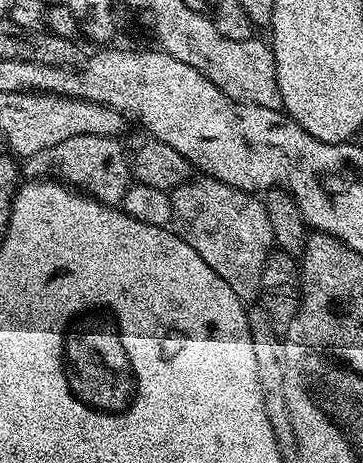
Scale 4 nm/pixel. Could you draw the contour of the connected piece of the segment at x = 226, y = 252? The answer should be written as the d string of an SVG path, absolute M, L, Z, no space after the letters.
M205 175L195 176L184 182L179 189L170 193L172 203L172 229L178 236L236 291L238 298L243 303L250 303L258 297L260 287L260 271L266 262L266 256L275 248L274 236L272 235L272 223L268 223L268 211L265 204L257 196L251 195L231 185L220 183L215 177Z

